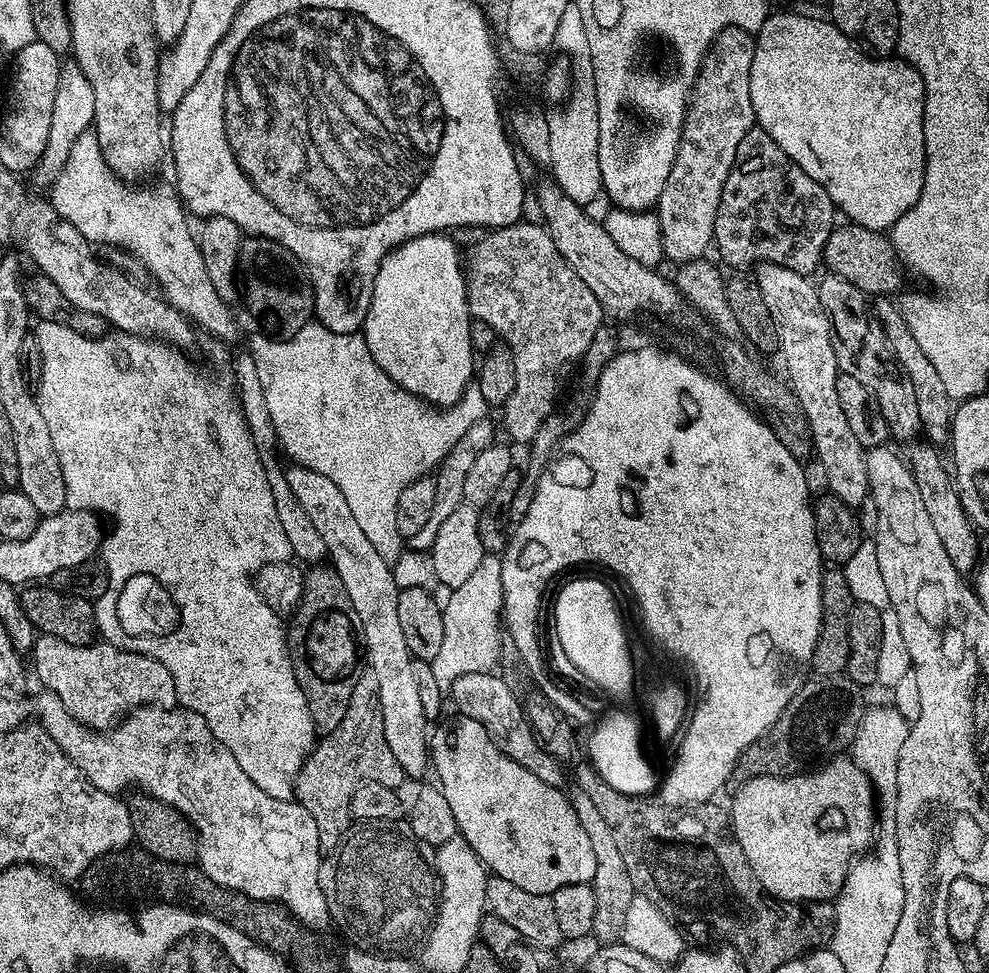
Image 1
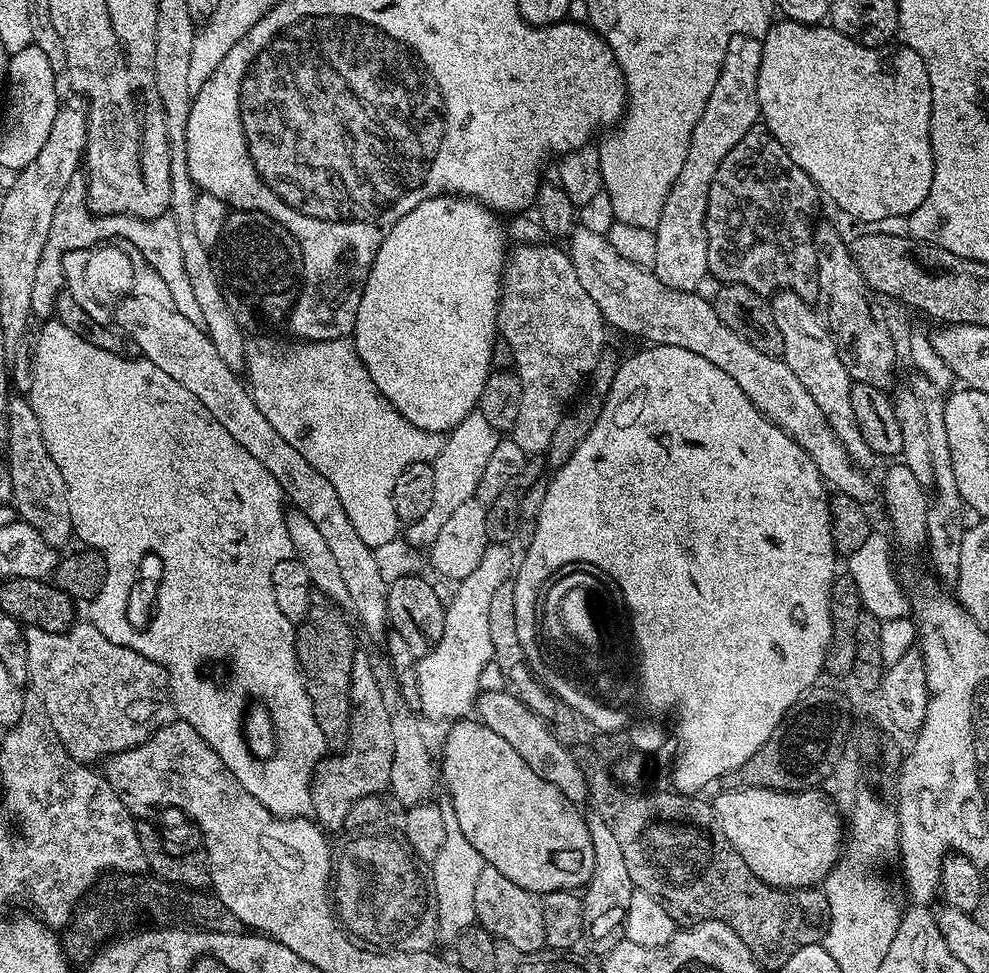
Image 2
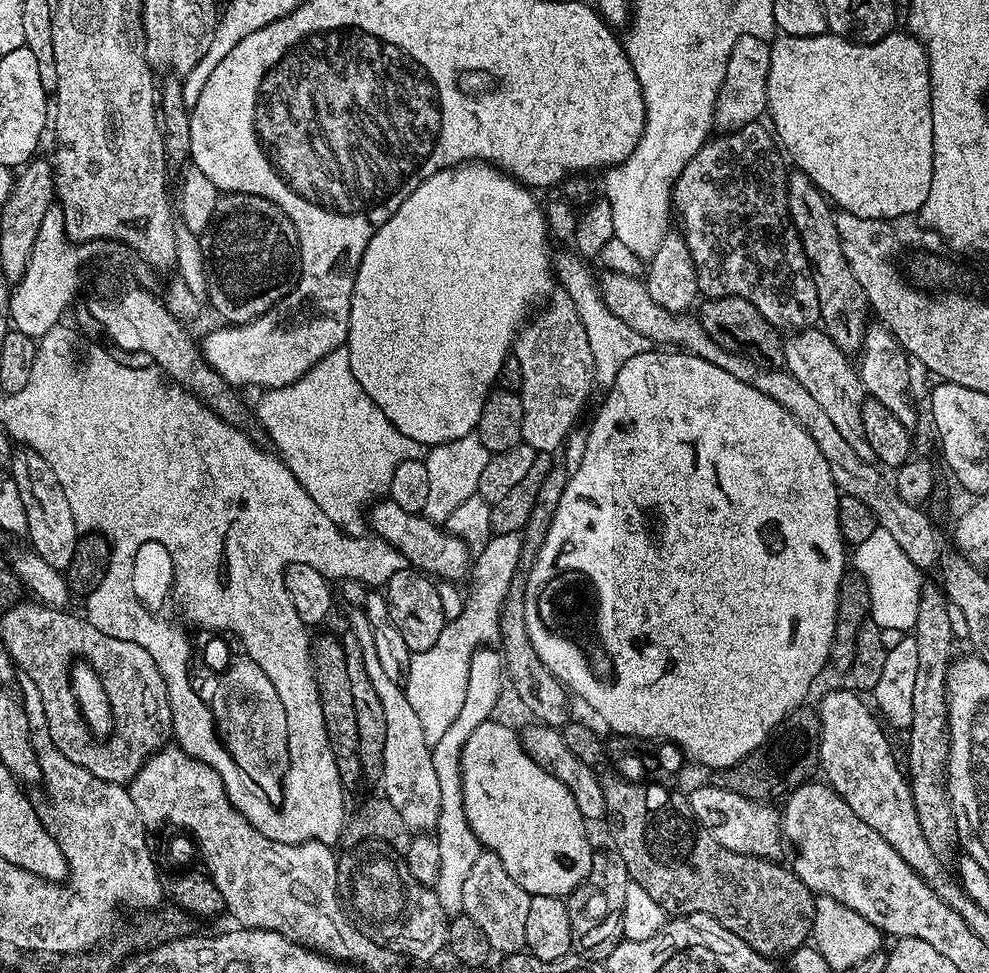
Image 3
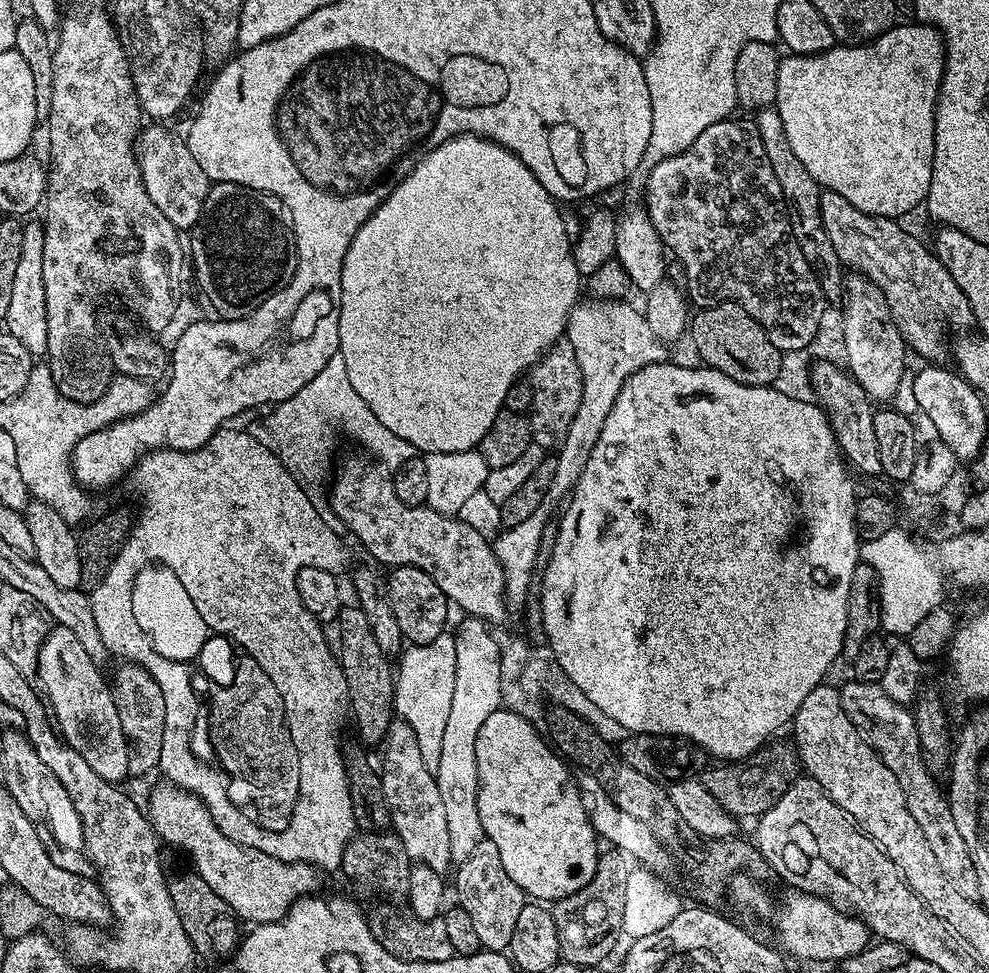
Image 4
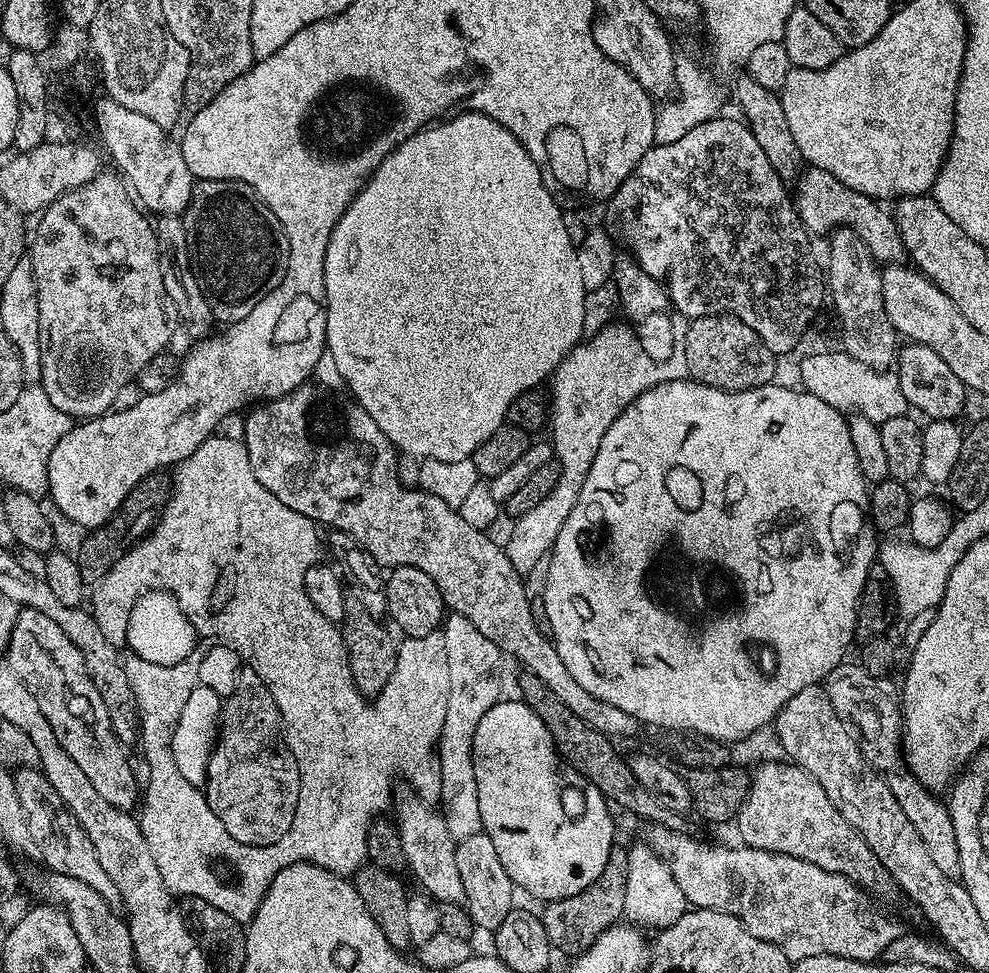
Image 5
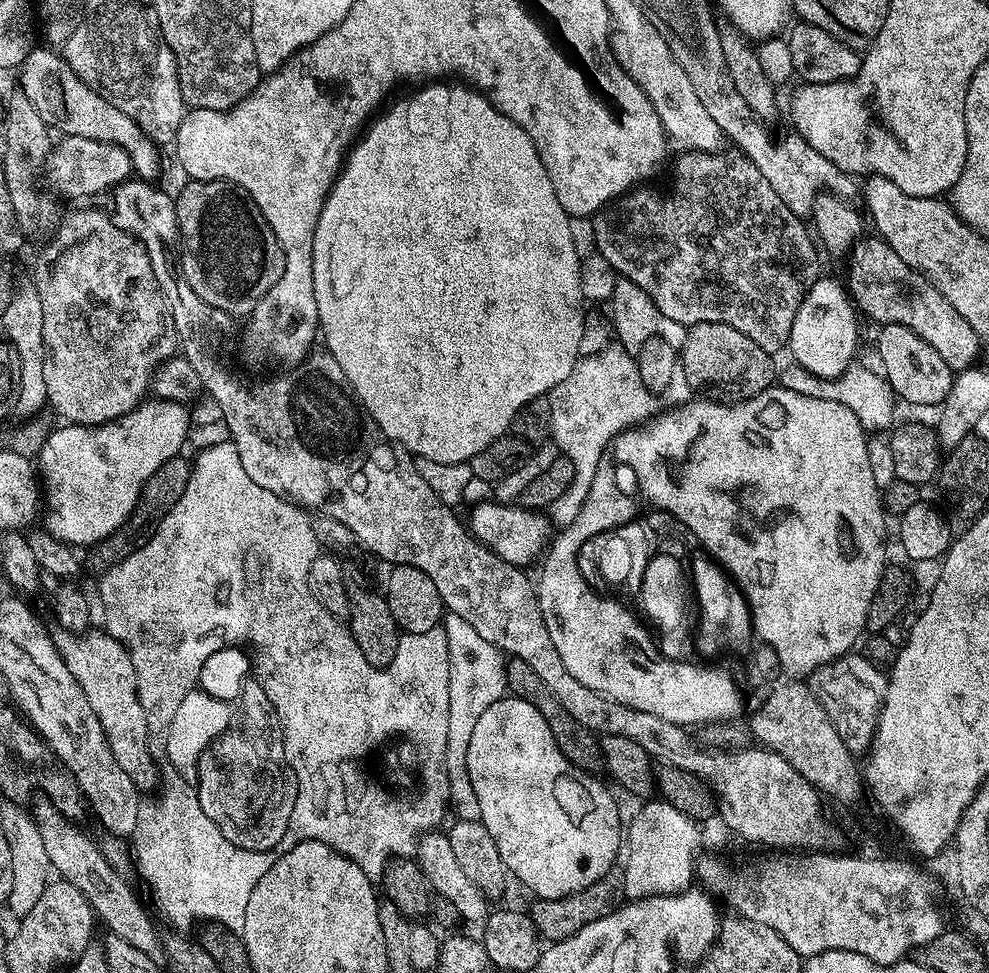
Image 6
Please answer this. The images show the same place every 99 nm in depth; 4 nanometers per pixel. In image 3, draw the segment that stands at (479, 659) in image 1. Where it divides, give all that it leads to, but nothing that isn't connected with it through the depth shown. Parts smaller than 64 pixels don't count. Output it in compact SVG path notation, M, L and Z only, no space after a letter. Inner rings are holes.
M519 533L491 535L475 555L470 572L472 584L470 590L467 589L462 614L445 623L442 634L438 634L438 642L434 642L430 650L413 652L407 661L408 677L403 677L402 687L406 698L410 698L410 706L418 710L418 718L430 746L446 734L454 718L458 718L458 710L462 710L473 653L485 646L499 645L500 610L518 566L521 540Z

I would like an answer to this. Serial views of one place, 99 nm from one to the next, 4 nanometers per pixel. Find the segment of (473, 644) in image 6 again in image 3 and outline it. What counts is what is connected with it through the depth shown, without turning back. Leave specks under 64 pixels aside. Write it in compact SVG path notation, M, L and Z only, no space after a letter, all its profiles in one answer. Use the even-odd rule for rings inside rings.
M492 646L477 649L470 662L462 710L458 710L458 718L454 718L454 723L446 730L446 734L442 734L442 738L438 738L438 742L431 745L438 790L442 794L438 805L438 822L434 829L438 854L442 854L442 866L438 866L438 882L434 885L434 891L438 902L442 902L444 911L449 914L463 913L462 888L466 883L466 874L470 874L470 866L474 866L474 861L482 851L480 840L474 830L470 830L470 822L466 822L466 810L462 802L462 746L470 739L470 734L474 734L474 730L482 726L482 722L491 720L491 711L505 687L506 666L501 653Z

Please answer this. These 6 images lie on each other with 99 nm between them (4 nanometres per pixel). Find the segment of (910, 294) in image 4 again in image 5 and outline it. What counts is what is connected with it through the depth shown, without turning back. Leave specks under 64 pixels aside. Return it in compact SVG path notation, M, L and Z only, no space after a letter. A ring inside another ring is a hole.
M809 167L801 171L794 187L796 187L796 192L794 188L794 207L809 233L828 234L843 226L854 230L854 234L858 234L858 238L866 242L872 259L881 265L898 264L905 259L904 243L896 225L895 215L889 209L887 212L884 209L887 207L881 201L874 200L858 190L850 190L850 186L838 182L834 174L821 168Z

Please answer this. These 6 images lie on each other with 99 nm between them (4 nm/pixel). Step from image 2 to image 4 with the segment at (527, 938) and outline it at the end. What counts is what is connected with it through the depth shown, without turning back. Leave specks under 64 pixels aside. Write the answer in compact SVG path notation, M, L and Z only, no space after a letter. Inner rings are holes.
M484 839L474 846L470 858L455 869L456 896L458 907L470 914L470 919L478 933L481 949L489 952L507 953L510 938L514 938L514 925L518 923L518 914L526 903L524 891L506 874L506 866L502 866L502 857L498 854L498 846Z

